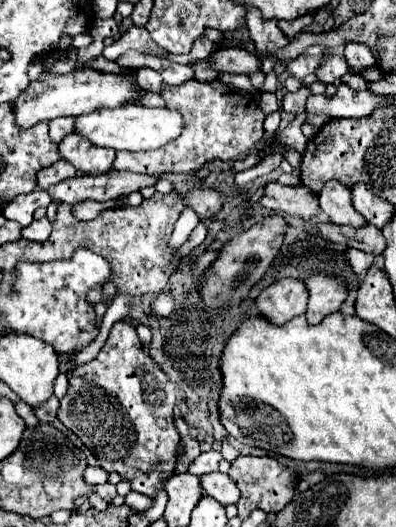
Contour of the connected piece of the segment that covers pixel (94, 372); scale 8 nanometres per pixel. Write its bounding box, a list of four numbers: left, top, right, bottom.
[57,321,179,497]

